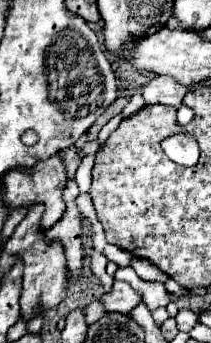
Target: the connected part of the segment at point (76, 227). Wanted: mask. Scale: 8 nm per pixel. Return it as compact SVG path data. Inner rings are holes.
M68 178L66 188L64 188L64 202L66 202L66 212L64 216L50 228L46 230L46 240L48 242L60 242L64 246L64 256L66 256L66 268L68 268L68 278L80 280L82 276L82 266L84 266L84 252L82 252L82 214L76 206L76 196L78 196L78 184L74 178Z

